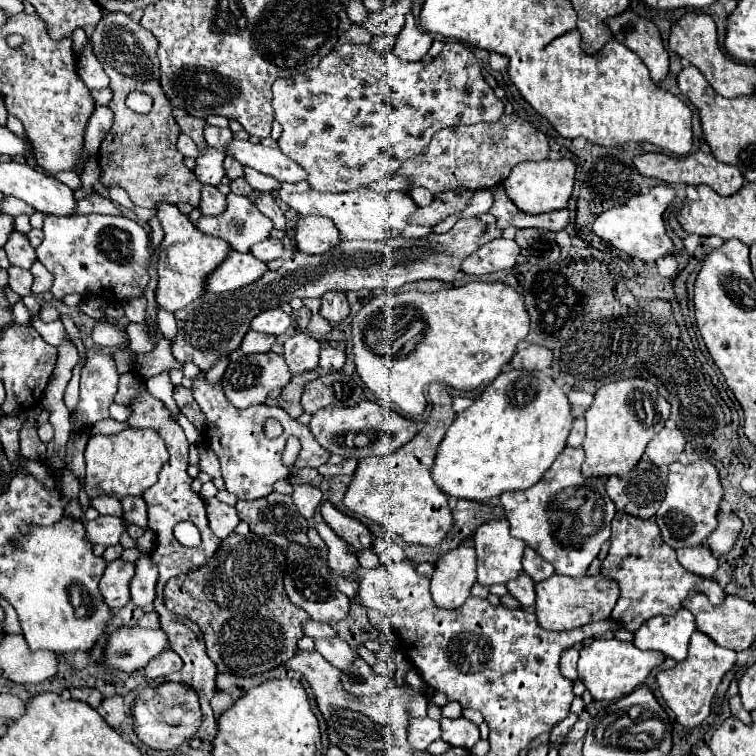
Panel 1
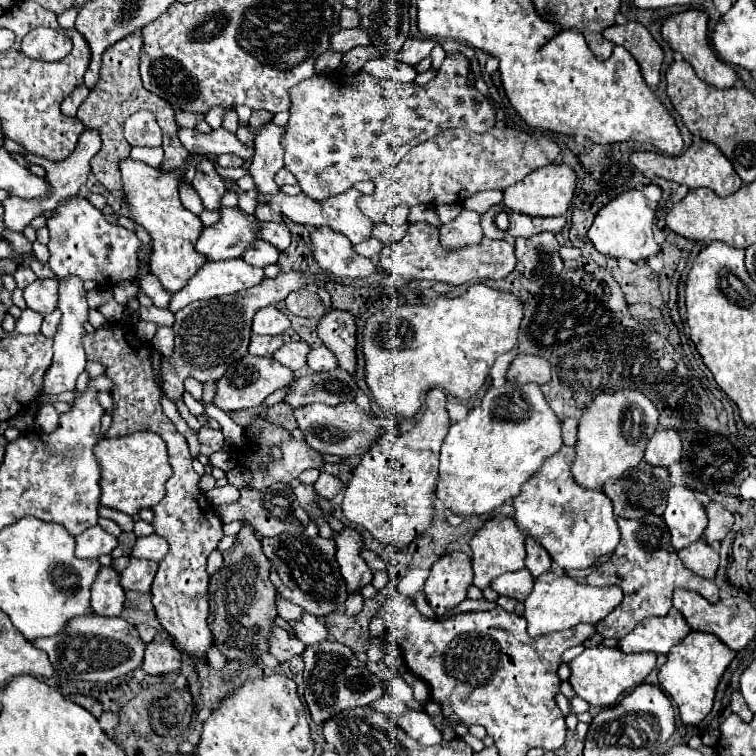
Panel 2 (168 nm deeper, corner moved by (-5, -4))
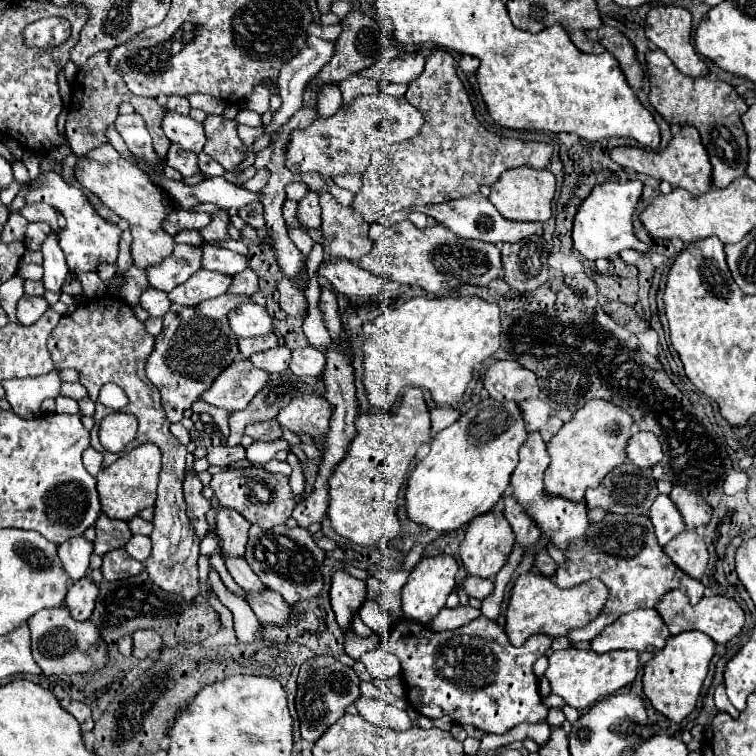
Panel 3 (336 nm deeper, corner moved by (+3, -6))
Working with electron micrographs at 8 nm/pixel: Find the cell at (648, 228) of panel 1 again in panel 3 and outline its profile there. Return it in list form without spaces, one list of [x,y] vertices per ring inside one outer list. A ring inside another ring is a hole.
[[[628,181],[624,185],[604,183],[594,187],[592,195],[584,199],[574,217],[574,231],[572,231],[574,247],[590,261],[610,259],[612,255],[618,255],[624,249],[634,249],[644,253],[646,245],[636,239],[632,225],[632,217],[640,197],[642,197],[642,181]]]

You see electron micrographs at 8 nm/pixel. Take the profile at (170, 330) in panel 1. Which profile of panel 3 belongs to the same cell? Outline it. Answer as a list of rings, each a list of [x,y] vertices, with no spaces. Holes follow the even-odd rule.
[[[200,269],[192,279],[184,281],[168,293],[168,299],[178,305],[198,305],[200,301],[224,295],[232,285],[232,275],[220,275],[218,271]]]

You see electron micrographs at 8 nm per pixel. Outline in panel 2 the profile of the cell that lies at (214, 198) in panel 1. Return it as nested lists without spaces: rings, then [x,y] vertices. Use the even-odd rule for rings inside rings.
[[[202,159],[196,165],[196,175],[192,179],[192,187],[198,191],[198,195],[204,201],[206,209],[218,209],[220,207],[220,199],[226,193],[224,189],[224,181],[218,175],[218,171],[214,169],[214,163],[208,159]]]

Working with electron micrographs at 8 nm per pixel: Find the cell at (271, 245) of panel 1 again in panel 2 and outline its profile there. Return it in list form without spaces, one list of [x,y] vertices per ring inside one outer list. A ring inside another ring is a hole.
[[[258,239],[242,253],[242,259],[254,267],[266,267],[266,265],[278,261],[278,249],[270,243]]]

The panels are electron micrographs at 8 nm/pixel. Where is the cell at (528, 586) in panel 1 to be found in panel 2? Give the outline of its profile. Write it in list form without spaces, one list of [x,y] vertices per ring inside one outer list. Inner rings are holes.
[[[520,569],[516,573],[504,573],[490,583],[490,587],[498,595],[506,595],[516,601],[522,601],[522,597],[526,597],[532,591],[532,585],[534,577],[528,573],[528,569]]]

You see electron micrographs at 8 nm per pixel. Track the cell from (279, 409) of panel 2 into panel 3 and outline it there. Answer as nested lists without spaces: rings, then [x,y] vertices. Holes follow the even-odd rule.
[[[278,419],[272,421],[260,421],[260,423],[250,423],[246,427],[246,435],[258,439],[258,441],[274,441],[282,437],[282,425]]]

